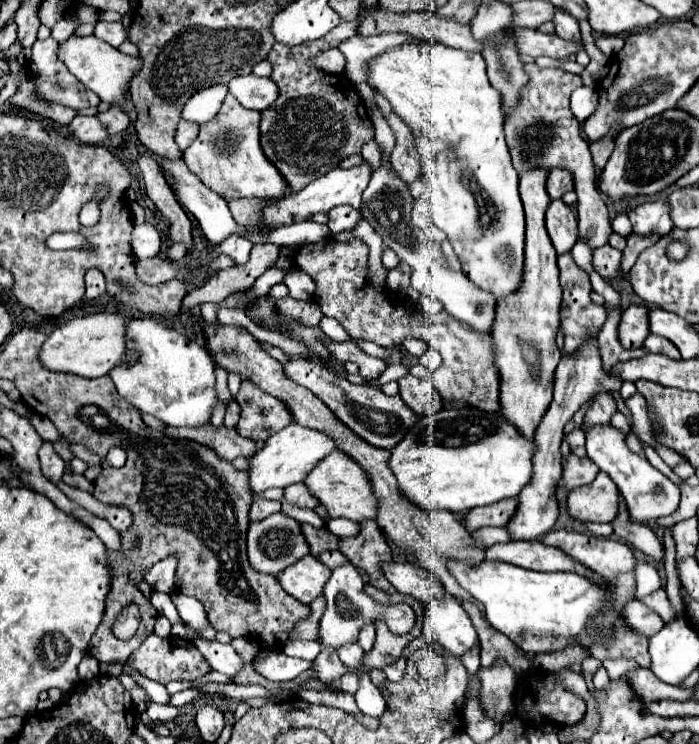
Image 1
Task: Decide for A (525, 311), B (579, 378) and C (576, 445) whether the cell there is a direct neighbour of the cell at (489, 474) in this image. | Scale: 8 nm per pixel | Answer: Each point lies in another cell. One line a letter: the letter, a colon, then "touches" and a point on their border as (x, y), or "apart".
A: touches (514, 426)
B: touches (531, 466)
C: apart

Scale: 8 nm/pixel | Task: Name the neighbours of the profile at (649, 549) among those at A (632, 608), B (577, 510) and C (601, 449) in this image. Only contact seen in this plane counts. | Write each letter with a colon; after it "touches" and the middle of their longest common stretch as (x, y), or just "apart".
A: apart
B: touches (618, 510)
C: touches (629, 514)

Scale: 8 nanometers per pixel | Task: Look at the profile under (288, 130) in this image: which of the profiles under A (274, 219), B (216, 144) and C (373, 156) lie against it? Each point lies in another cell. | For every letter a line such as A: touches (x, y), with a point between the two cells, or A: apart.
A: touches (312, 181)
B: touches (267, 158)
C: touches (365, 144)

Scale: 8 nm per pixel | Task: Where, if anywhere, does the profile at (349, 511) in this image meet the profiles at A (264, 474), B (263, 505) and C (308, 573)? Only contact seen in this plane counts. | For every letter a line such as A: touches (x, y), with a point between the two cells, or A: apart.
A: touches (318, 463)
B: apart
C: apart

